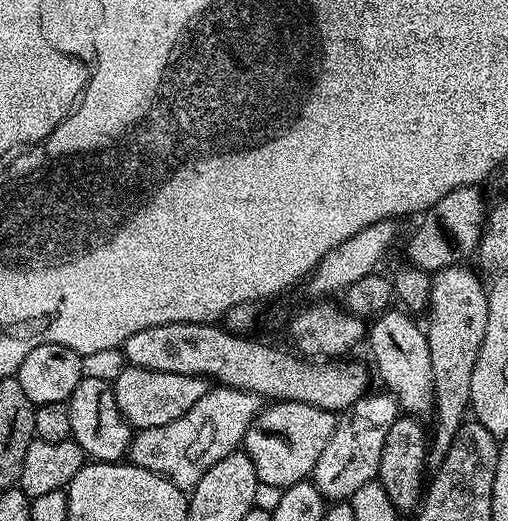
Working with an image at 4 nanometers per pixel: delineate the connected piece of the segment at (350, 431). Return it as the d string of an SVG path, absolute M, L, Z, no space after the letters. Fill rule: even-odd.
M386 391L368 393L360 397L336 424L326 451L318 455L318 463L312 468L311 482L325 499L332 503L347 502L366 483L377 480L378 463L390 426L400 416L396 398Z

